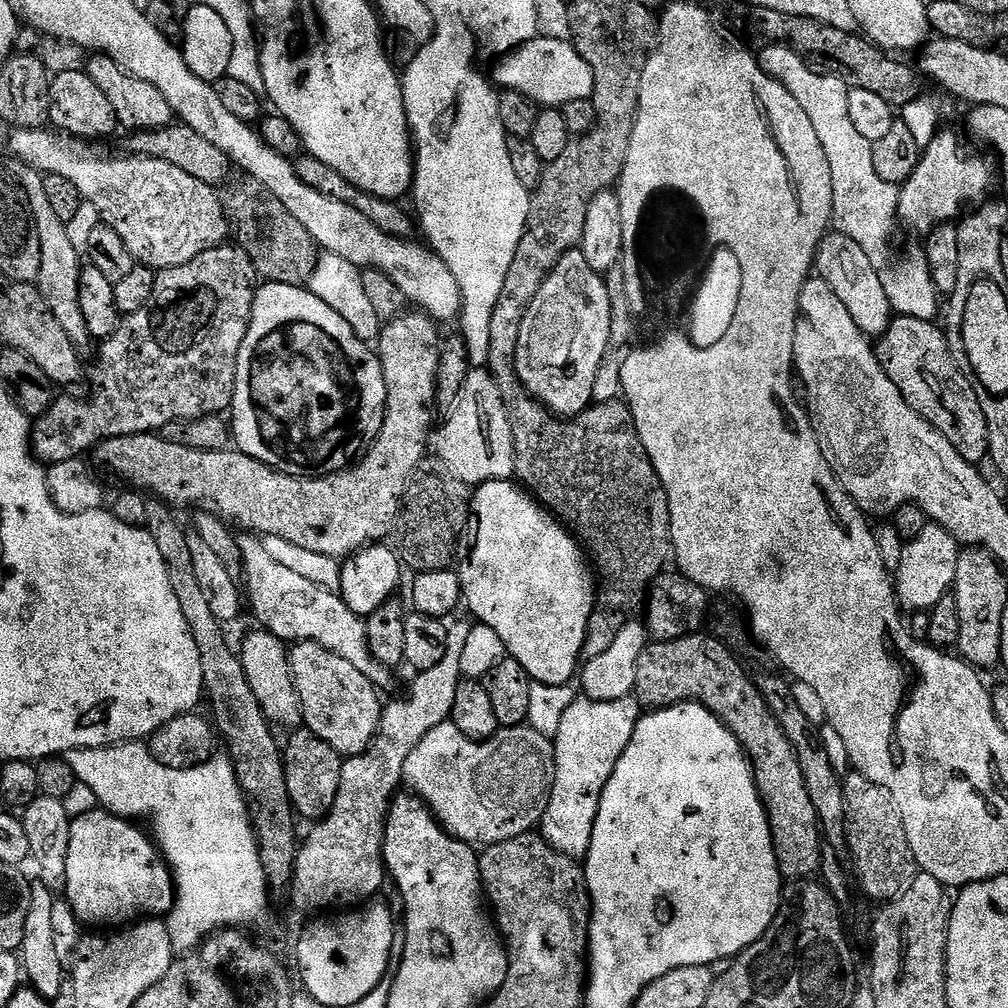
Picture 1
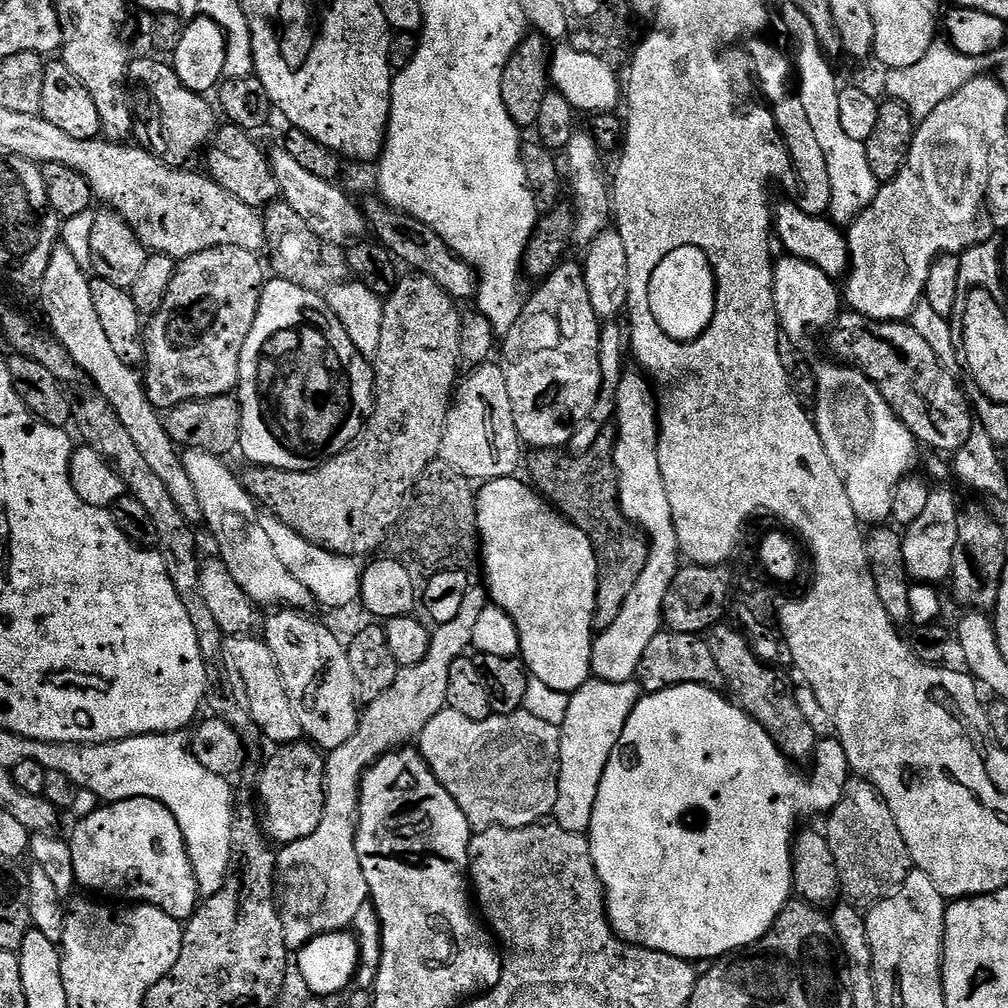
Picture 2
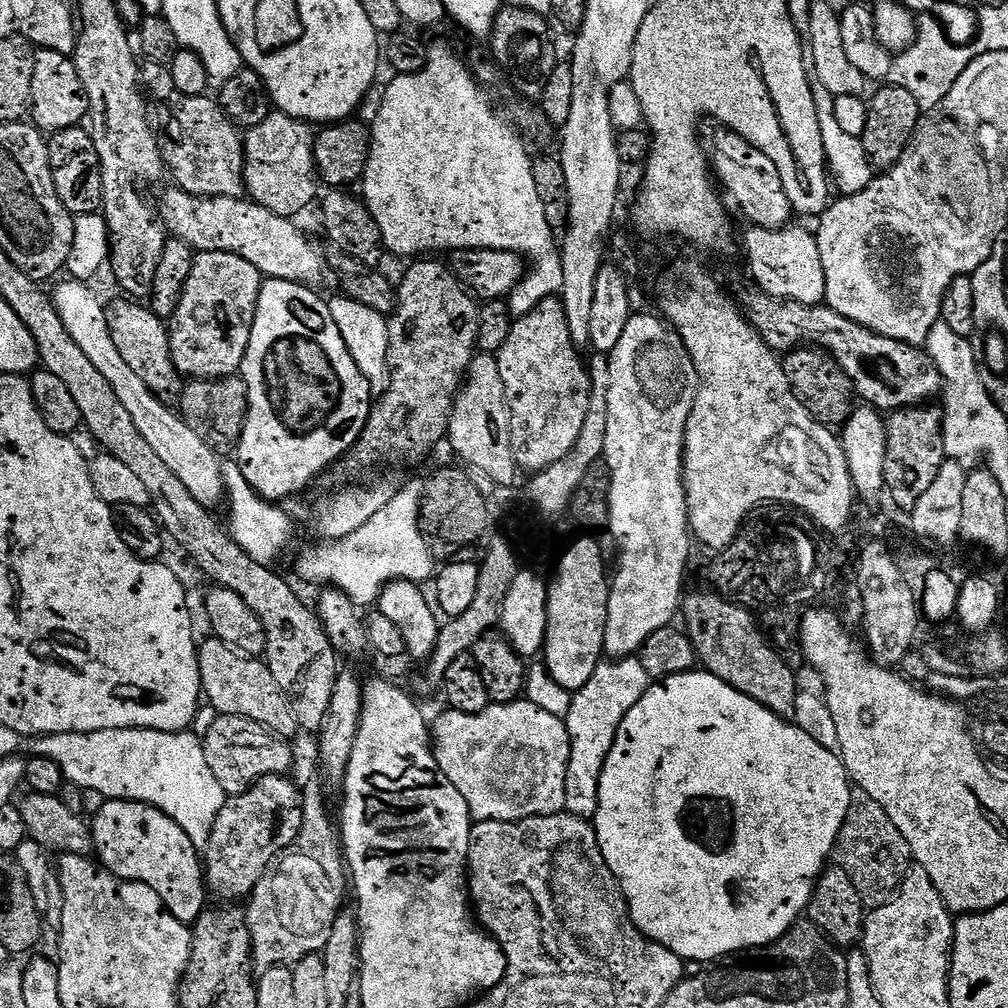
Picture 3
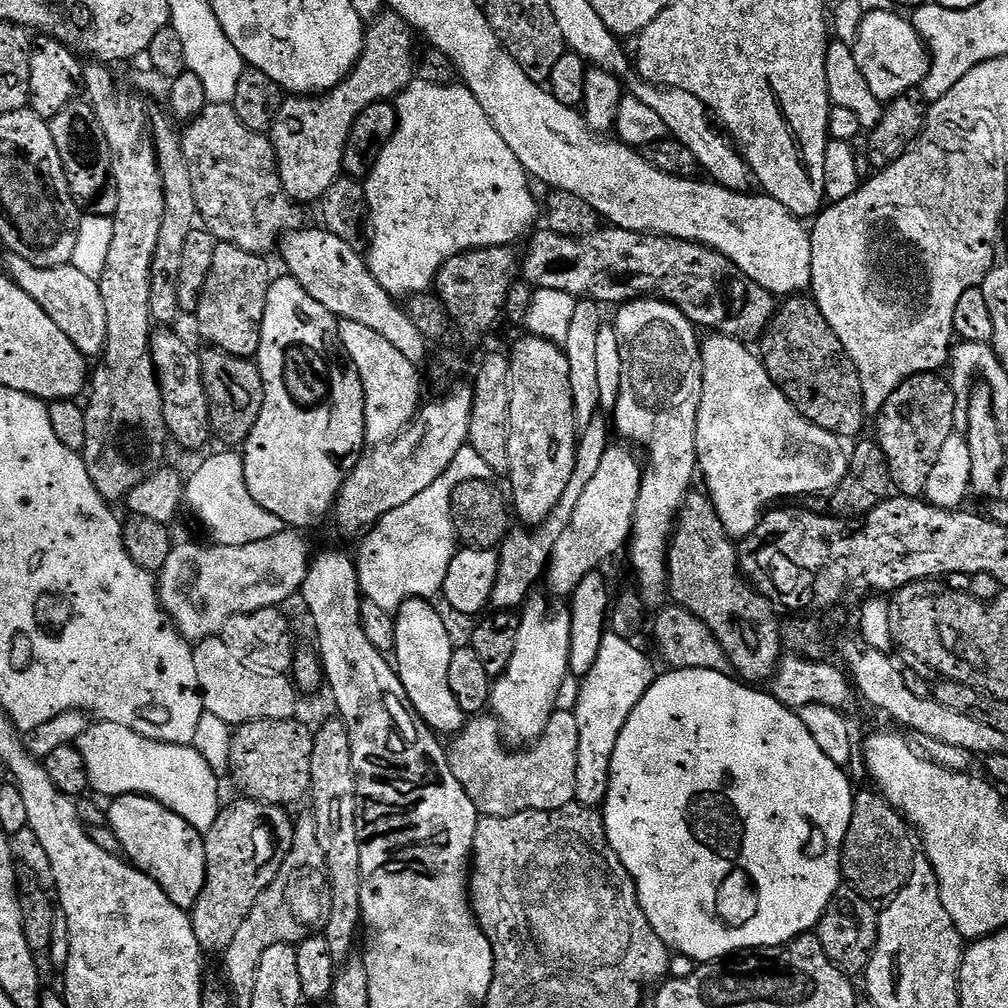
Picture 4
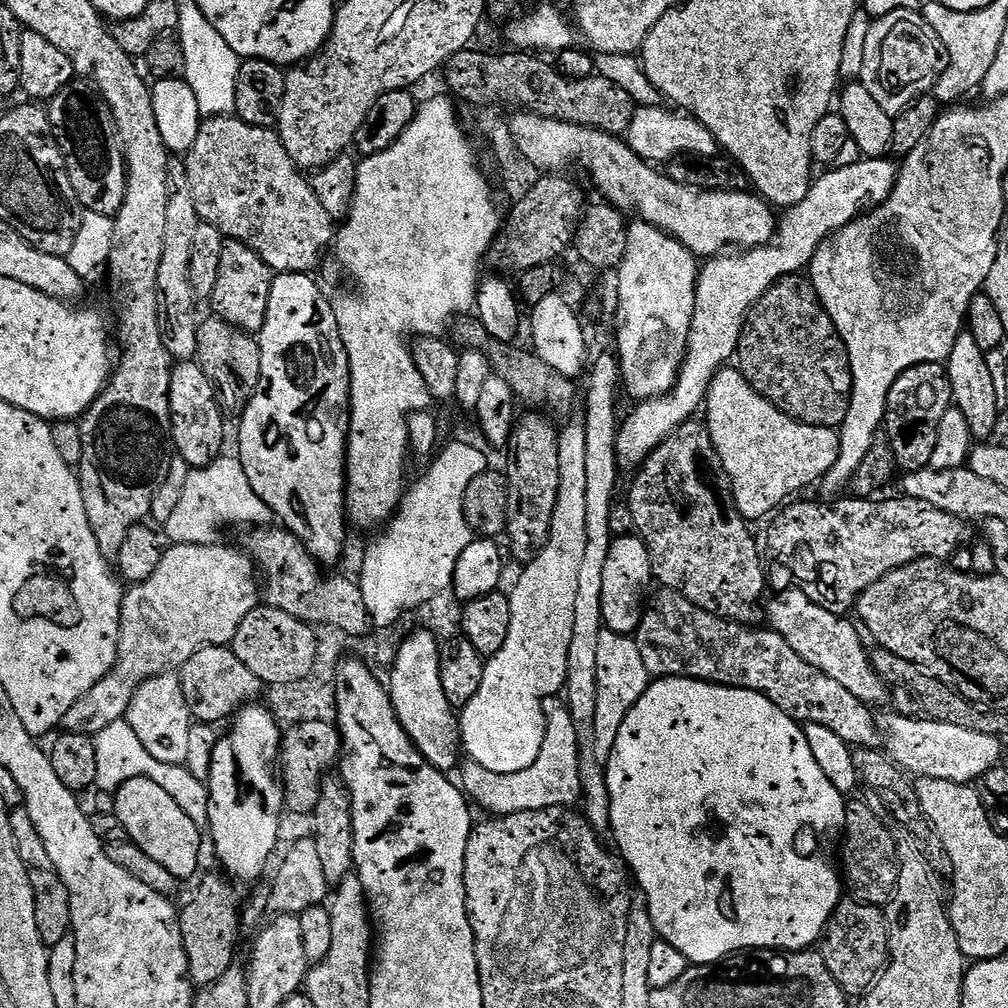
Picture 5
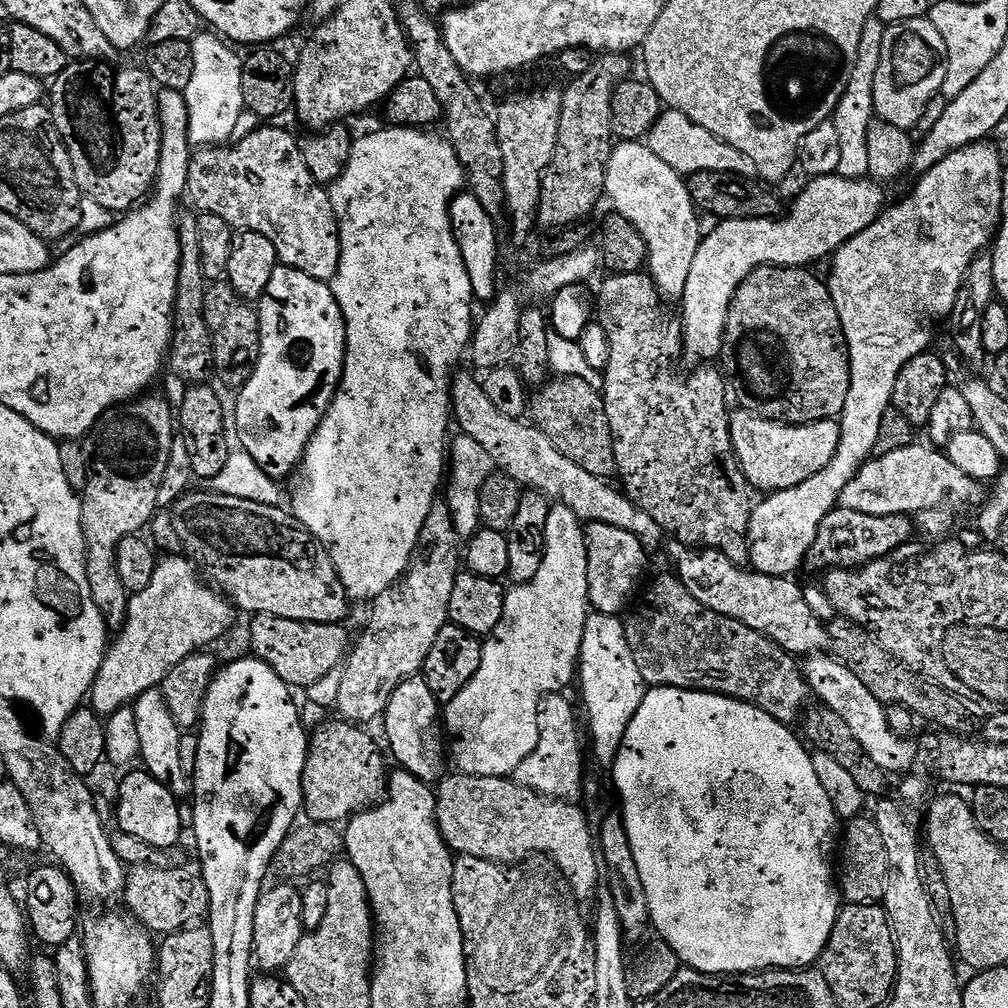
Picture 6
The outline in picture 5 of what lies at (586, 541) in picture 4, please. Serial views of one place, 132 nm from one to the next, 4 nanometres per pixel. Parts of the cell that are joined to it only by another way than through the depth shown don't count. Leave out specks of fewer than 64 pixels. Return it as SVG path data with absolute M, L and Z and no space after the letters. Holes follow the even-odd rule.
M857 158L853 164L841 163L825 172L828 172L825 176L817 175L813 179L809 193L800 205L794 205L779 217L778 231L770 244L749 248L739 254L721 254L709 259L705 263L708 265L699 269L696 309L680 376L670 394L637 403L636 409L625 420L623 417L616 433L616 454L625 465L643 464L663 440L675 436L679 428L695 417L692 415L699 408L701 411L712 379L731 361L728 360L731 356L733 359L737 355L749 310L777 280L803 273L811 265L822 242L833 232L842 230L865 212L886 202L900 170L892 158Z

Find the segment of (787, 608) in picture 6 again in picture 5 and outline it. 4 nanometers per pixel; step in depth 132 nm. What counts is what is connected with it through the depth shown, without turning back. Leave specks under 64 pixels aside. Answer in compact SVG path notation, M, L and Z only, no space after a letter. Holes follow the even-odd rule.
M785 588L777 591L775 595L776 597L772 601L769 599L766 604L766 620L769 620L767 623L771 631L777 632L782 638L786 638L786 642L790 642L790 646L800 658L833 678L866 705L877 706L876 704L887 698L889 687L873 670L871 655L867 646L865 648L854 622L853 625L847 617L823 610L811 602L800 588Z

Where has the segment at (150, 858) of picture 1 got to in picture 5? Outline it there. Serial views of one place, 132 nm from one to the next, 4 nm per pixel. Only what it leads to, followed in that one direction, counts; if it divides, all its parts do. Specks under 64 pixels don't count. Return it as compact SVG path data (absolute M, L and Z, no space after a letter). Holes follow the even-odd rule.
M130 778L114 793L116 807L114 813L122 826L126 828L128 839L136 844L158 866L166 866L177 881L184 882L200 868L200 836L202 829L182 811L178 802L158 786L158 782L150 782L150 778Z

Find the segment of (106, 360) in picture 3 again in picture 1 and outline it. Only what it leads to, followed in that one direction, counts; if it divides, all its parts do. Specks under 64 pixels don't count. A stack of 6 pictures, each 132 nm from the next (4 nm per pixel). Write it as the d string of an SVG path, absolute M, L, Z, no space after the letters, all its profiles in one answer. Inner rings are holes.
M241 535L238 543L242 573L244 572L242 584L246 589L247 603L248 600L252 603L252 612L260 623L257 625L273 632L285 642L309 640L318 642L318 646L326 646L326 650L346 658L350 666L358 666L358 670L362 670L362 674L366 674L368 681L375 684L377 689L384 690L391 682L393 673L370 654L365 621L355 616L337 593L322 586L314 586L310 578L302 578L302 574L294 574L294 570L274 562L274 558L266 554L263 543L255 535Z

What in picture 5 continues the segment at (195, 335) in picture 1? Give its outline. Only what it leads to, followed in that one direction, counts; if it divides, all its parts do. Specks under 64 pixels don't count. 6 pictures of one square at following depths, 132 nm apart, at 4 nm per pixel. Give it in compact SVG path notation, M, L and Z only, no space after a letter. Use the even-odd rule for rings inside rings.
M225 239L222 246L222 259L218 266L218 283L214 285L214 294L210 297L215 315L221 320L238 326L243 332L258 334L264 329L266 314L270 306L270 290L274 273L266 262L250 246L237 240Z

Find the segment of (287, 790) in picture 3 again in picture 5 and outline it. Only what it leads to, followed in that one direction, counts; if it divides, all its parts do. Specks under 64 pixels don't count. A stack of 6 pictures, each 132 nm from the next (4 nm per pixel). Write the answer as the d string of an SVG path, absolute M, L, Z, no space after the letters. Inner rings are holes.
M220 876L206 877L201 882L196 897L185 908L179 909L188 977L197 989L209 988L214 982L218 982L218 978L222 978L222 974L225 974L237 959L236 943L240 940L240 896L236 893L237 885L231 879Z

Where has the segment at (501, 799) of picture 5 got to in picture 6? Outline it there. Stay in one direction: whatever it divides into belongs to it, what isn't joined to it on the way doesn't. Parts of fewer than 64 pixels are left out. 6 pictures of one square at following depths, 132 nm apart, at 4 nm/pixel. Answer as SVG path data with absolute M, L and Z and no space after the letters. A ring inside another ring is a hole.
M549 692L542 701L542 731L540 741L535 750L530 754L530 758L526 758L517 766L514 779L517 784L526 786L535 792L541 792L544 796L555 796L558 800L566 800L576 802L583 797L584 781L586 773L584 773L584 752L586 756L586 744L580 741L580 728L582 732L582 724L576 721L576 712L572 709L572 704L567 700L567 695L558 692Z

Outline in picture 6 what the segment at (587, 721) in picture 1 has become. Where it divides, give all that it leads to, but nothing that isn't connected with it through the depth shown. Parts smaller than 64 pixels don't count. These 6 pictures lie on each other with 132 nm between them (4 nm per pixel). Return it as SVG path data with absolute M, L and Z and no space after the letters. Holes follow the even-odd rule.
M601 612L589 615L586 630L582 634L582 650L578 665L578 685L584 695L584 708L588 711L586 728L592 731L590 752L596 755L604 770L616 765L622 738L644 701L646 685L642 674L638 674L638 662L630 654L630 642L626 642L624 620L620 616L607 616Z

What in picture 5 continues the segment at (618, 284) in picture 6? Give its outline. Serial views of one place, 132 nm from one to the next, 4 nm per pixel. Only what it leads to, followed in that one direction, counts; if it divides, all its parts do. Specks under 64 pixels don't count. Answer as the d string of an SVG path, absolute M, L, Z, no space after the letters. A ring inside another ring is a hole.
M689 422L678 429L675 436L666 438L661 444L649 454L647 460L639 465L636 477L632 480L632 489L628 492L628 512L632 515L632 524L635 535L643 540L644 545L650 550L650 562L652 563L652 574L655 583L664 590L675 590L683 592L684 596L694 606L706 610L715 616L721 616L727 620L733 620L739 624L756 626L762 620L762 604L759 600L765 599L764 588L766 589L766 565L762 555L761 545L756 545L752 537L749 521L736 509L736 501L732 498L732 482L729 480L726 470L722 466L722 458L718 458L718 450L714 450L714 442L710 438L707 427L703 423Z

